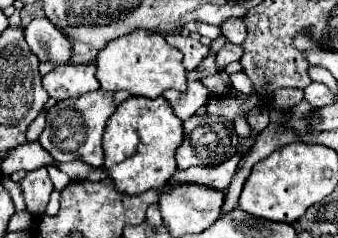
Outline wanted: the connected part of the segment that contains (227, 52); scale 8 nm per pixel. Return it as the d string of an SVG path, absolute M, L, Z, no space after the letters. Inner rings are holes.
M227 43L219 53L217 53L217 65L219 65L219 71L233 63L233 61L239 61L243 55L243 47L241 45L235 45L235 43Z

